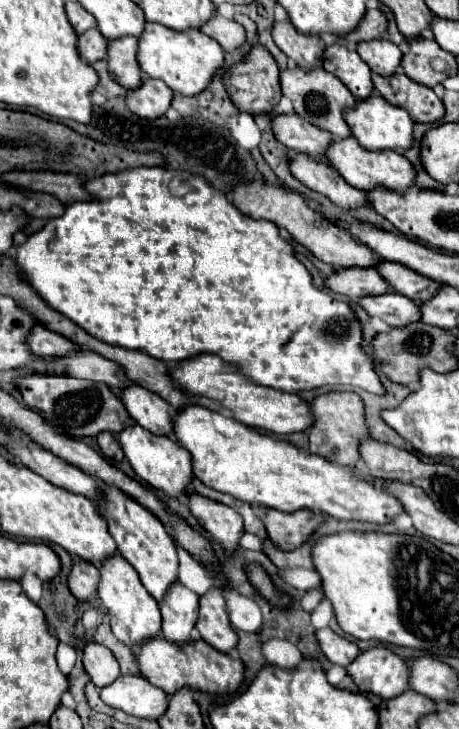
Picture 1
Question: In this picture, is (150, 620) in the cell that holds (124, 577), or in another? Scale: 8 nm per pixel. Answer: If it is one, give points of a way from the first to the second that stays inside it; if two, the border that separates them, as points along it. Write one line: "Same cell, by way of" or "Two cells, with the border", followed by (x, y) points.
Same cell, by way of (135, 582)

